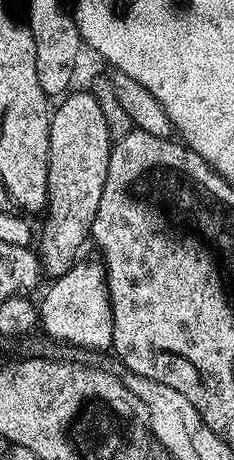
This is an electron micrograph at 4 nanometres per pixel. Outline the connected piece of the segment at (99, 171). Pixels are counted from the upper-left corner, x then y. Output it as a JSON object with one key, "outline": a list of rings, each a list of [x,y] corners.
{"outline":[[[76,90],[66,93],[58,106],[56,103],[49,120],[49,201],[44,215],[45,227],[39,230],[41,269],[49,280],[66,274],[78,261],[81,245],[90,241],[95,212],[99,212],[99,200],[103,197],[103,184],[109,171],[111,139],[107,119],[92,92]]]}

